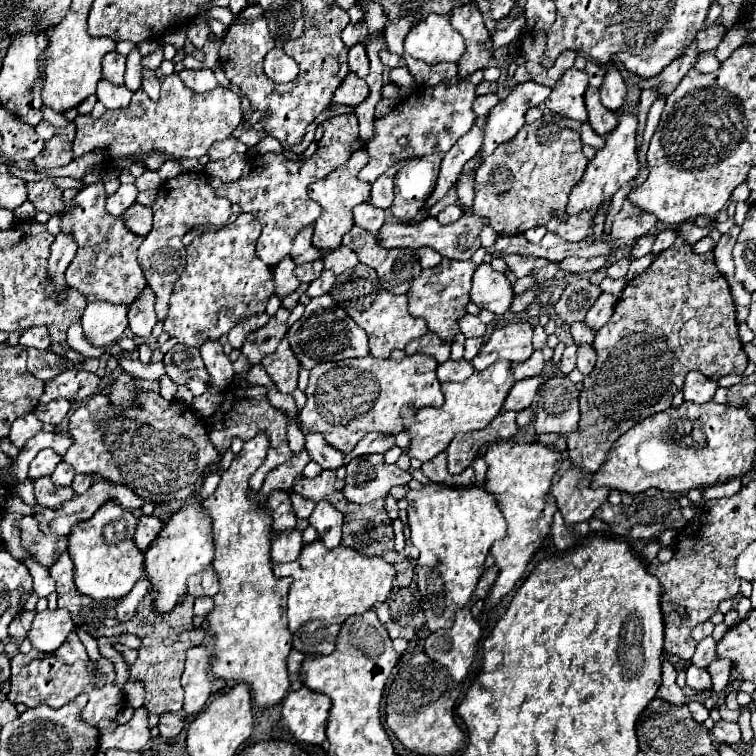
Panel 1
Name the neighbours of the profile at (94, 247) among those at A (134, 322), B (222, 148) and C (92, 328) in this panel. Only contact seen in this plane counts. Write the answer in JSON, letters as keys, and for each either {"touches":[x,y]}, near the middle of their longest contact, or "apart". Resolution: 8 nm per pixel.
{"A":{"touches":[138,294]},"B":"apart","C":{"touches":[108,302]}}

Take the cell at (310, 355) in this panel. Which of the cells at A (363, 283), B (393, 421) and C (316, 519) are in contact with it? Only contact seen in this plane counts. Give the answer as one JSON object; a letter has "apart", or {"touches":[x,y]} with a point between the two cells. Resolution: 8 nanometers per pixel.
{"A":{"touches":[353,320]},"B":{"touches":[339,360]},"C":"apart"}

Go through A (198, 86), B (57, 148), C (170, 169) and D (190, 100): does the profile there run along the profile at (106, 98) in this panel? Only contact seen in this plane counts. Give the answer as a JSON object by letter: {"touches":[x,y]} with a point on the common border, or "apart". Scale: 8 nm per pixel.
{"A":"apart","B":"apart","C":"apart","D":{"touches":[122,107]}}

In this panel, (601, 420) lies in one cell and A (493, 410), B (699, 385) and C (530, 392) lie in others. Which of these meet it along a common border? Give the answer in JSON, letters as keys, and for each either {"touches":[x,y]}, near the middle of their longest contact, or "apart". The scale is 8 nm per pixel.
{"A":"apart","B":{"touches":[696,371]},"C":"apart"}

